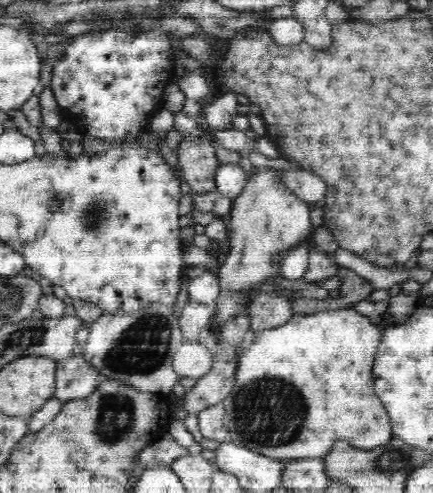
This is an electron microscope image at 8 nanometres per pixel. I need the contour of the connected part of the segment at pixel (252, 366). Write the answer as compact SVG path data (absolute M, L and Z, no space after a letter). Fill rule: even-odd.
M342 308L337 310L324 310L316 313L293 314L290 320L276 326L268 328L254 338L254 342L241 353L236 366L236 380L234 389L226 396L222 402L227 414L225 425L229 429L230 443L249 448L252 452L257 452L262 456L276 459L316 459L328 455L332 444L336 440L348 440L350 446L354 448L370 450L390 443L392 440L392 425L388 422L388 414L378 400L378 396L372 390L372 364L374 364L374 354L377 355L377 348L381 342L380 325L373 324L369 317L362 315L354 308Z

